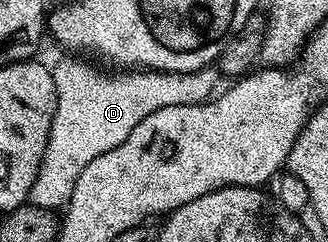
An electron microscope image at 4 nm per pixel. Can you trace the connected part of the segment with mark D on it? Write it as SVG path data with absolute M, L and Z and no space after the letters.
M62 58L66 59L52 67L56 113L52 117L52 129L48 133L48 145L44 149L36 181L32 181L29 202L35 207L65 208L84 168L96 161L96 157L108 153L108 149L124 145L124 141L128 141L128 133L132 133L148 113L168 109L168 105L205 103L215 94L214 86L220 80L219 72L213 66L192 73L126 69L114 73L118 75L105 75L85 58Z

